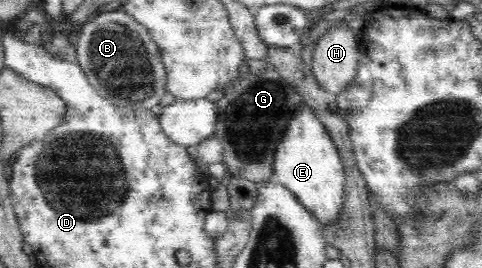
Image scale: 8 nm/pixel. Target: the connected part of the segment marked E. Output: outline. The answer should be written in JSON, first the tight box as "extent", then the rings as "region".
{"extent":[274,103,347,227],"region":[[[305,103],[298,106],[277,146],[274,173],[278,184],[294,194],[320,225],[325,227],[341,222],[347,174],[329,132]]]}

